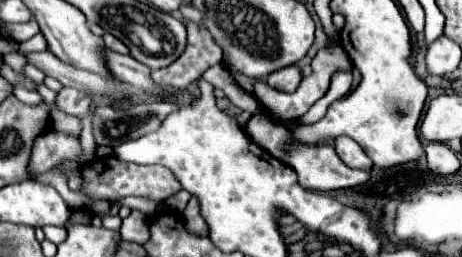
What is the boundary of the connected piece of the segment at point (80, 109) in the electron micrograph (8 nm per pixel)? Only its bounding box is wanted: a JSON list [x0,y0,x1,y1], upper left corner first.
[57,88,91,116]

